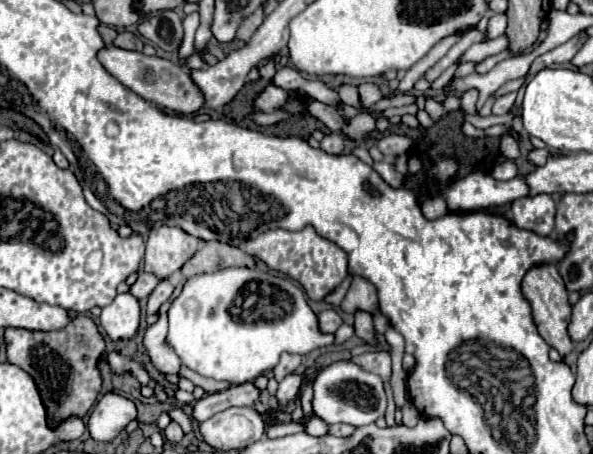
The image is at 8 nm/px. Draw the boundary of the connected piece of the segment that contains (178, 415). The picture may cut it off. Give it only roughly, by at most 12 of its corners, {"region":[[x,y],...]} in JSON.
{"region":[[183,408],[169,410],[171,420],[185,432],[191,430],[191,418]]}

